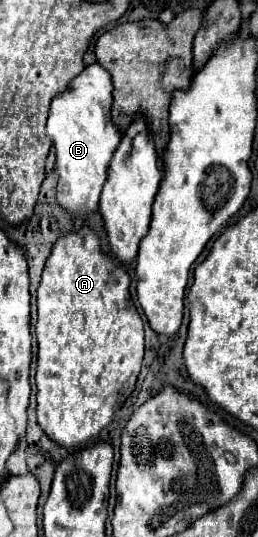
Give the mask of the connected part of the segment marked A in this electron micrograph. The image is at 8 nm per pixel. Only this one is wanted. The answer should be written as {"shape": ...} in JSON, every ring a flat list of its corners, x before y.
{"shape":[[91,227,63,233,47,257,37,289,37,419,43,431,65,447,97,437,135,387,143,361,143,321,131,301,129,285,123,263,101,251,99,235]]}

